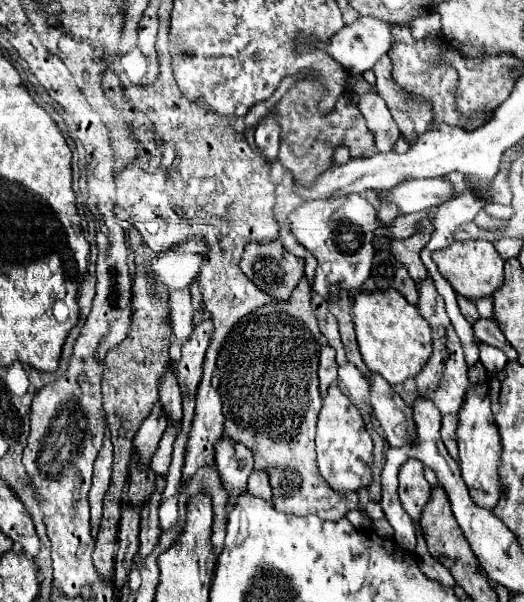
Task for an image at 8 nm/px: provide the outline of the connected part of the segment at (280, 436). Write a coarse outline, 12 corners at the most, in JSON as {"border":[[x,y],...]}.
{"border":[[310,285],[218,353],[224,431],[274,507],[338,521],[358,495],[316,467],[320,329]]}

